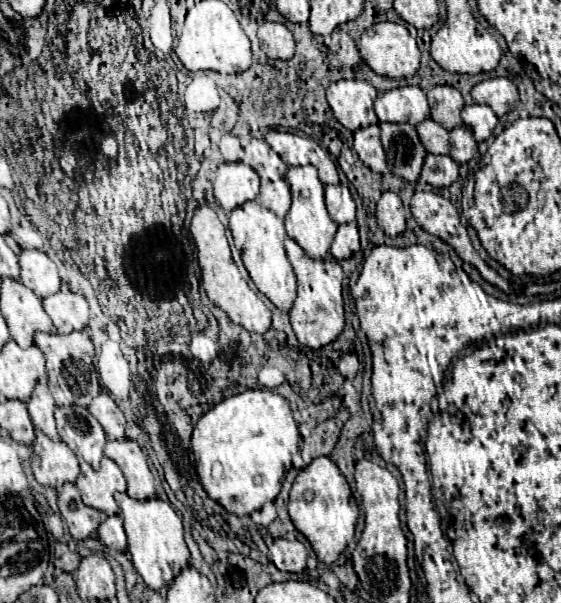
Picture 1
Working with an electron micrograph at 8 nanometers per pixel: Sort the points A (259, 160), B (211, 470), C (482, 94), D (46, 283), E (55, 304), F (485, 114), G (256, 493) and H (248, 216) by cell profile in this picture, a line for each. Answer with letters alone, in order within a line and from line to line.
A
B G
C
D
E
F
H

